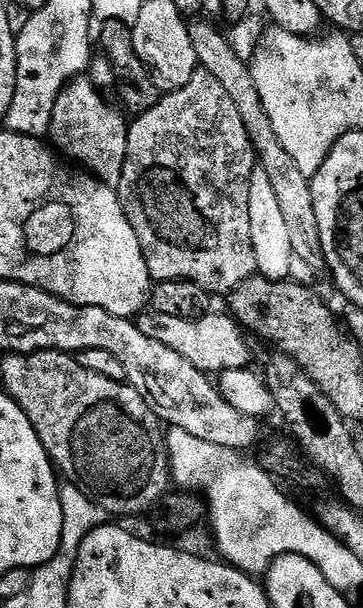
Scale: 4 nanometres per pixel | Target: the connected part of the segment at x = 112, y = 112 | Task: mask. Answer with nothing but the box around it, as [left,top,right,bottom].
[50,76,128,188]

